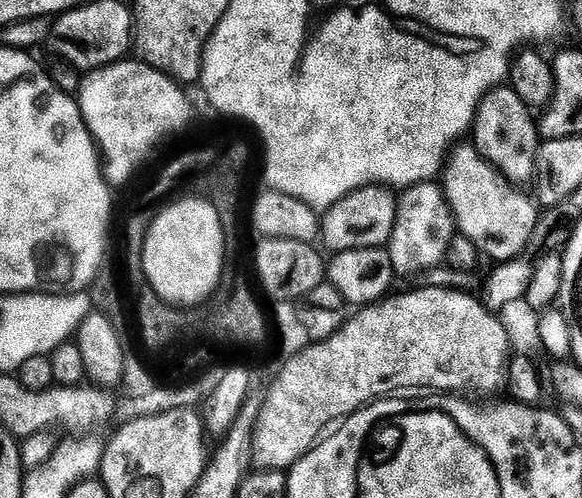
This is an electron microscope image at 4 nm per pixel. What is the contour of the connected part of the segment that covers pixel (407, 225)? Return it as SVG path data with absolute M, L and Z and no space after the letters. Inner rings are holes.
M435 181L414 183L398 196L395 208L397 215L389 250L396 276L419 275L422 271L433 270L438 263L442 264L447 258L449 245L457 234L455 216L447 204L442 186Z

